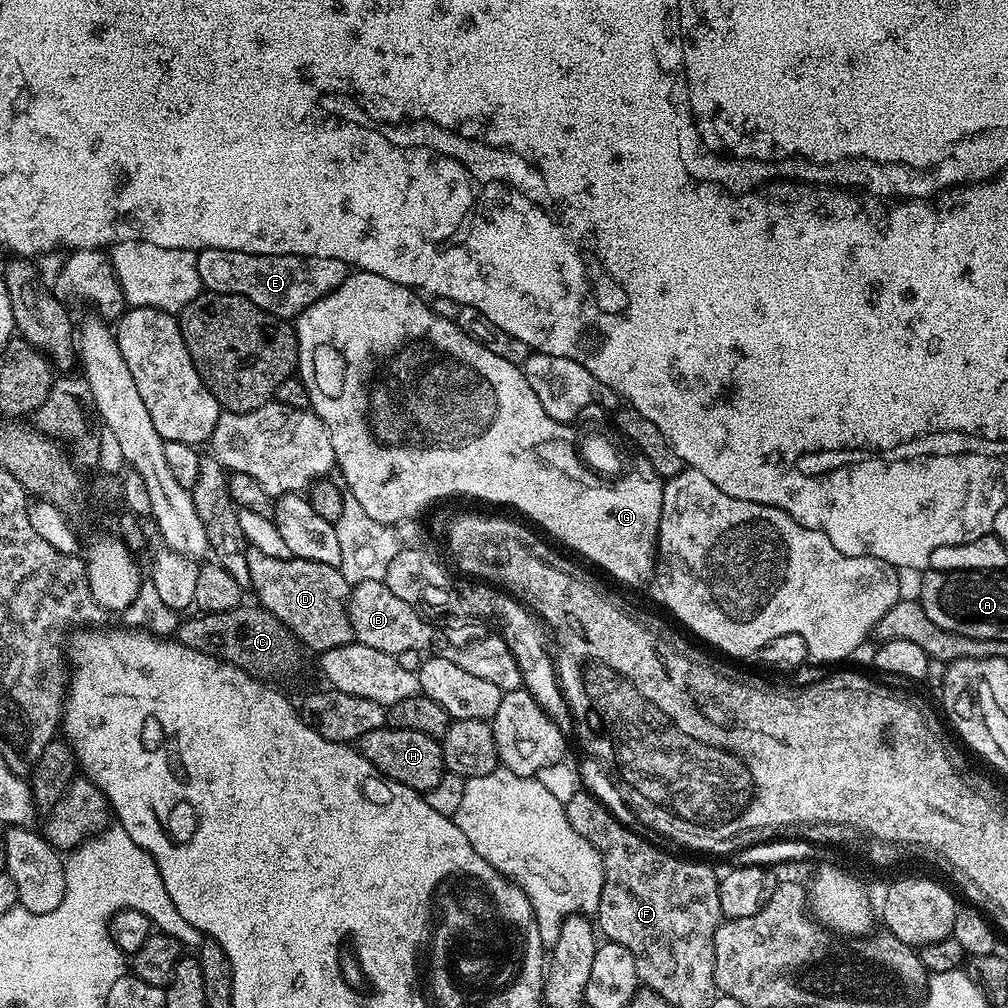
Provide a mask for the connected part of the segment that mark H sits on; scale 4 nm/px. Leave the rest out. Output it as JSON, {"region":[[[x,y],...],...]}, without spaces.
{"region":[[[385,724],[376,730],[364,733],[359,738],[358,750],[383,776],[410,786],[421,794],[433,789],[446,771],[439,739],[416,730],[402,730]]]}

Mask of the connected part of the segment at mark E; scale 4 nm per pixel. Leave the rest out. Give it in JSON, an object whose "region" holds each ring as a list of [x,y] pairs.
{"region":[[[201,248],[196,252],[198,278],[219,292],[245,296],[257,304],[295,318],[316,300],[334,291],[349,276],[349,265],[338,258],[317,256],[255,256],[249,252]]]}

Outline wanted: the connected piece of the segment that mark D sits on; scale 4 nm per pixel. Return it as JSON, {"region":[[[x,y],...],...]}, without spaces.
{"region":[[[249,547],[245,556],[250,572],[250,588],[260,599],[257,600],[259,607],[282,621],[305,649],[313,648],[313,653],[319,654],[353,643],[346,607],[350,585],[337,565],[295,558],[270,558],[270,554],[262,554],[262,550],[254,547]]]}

